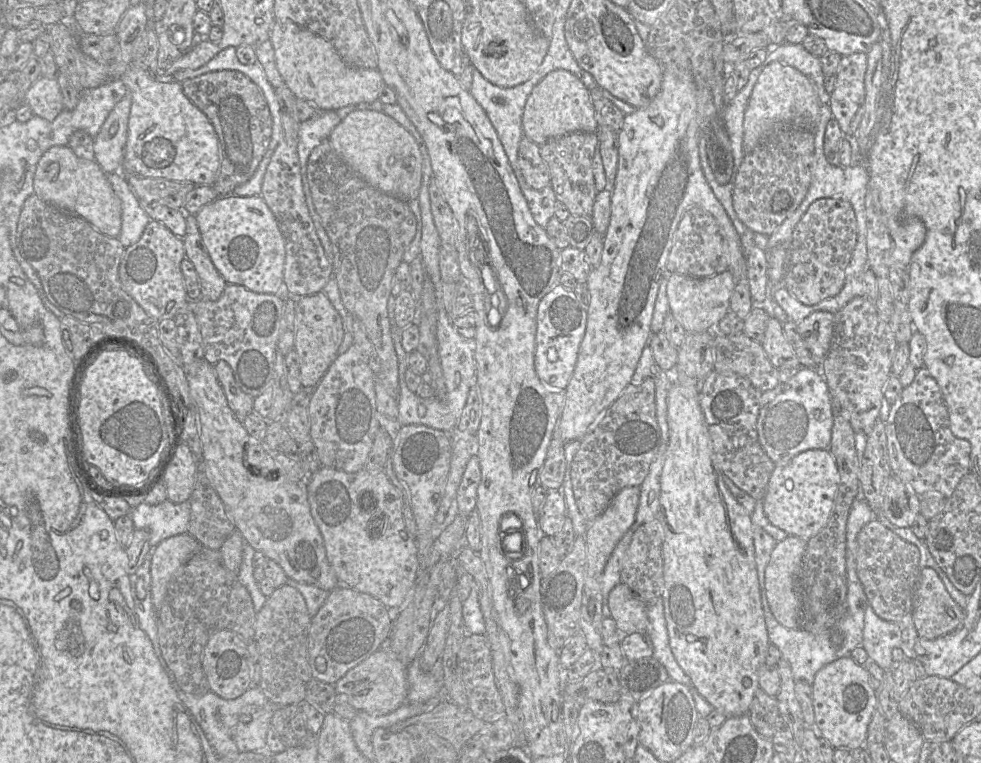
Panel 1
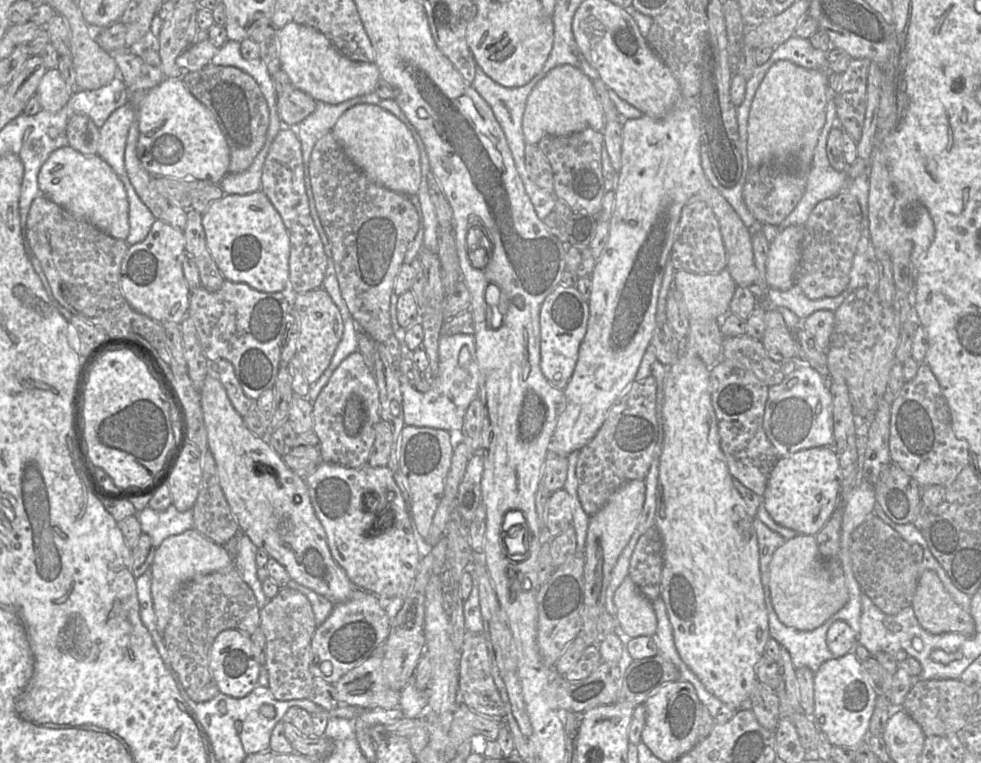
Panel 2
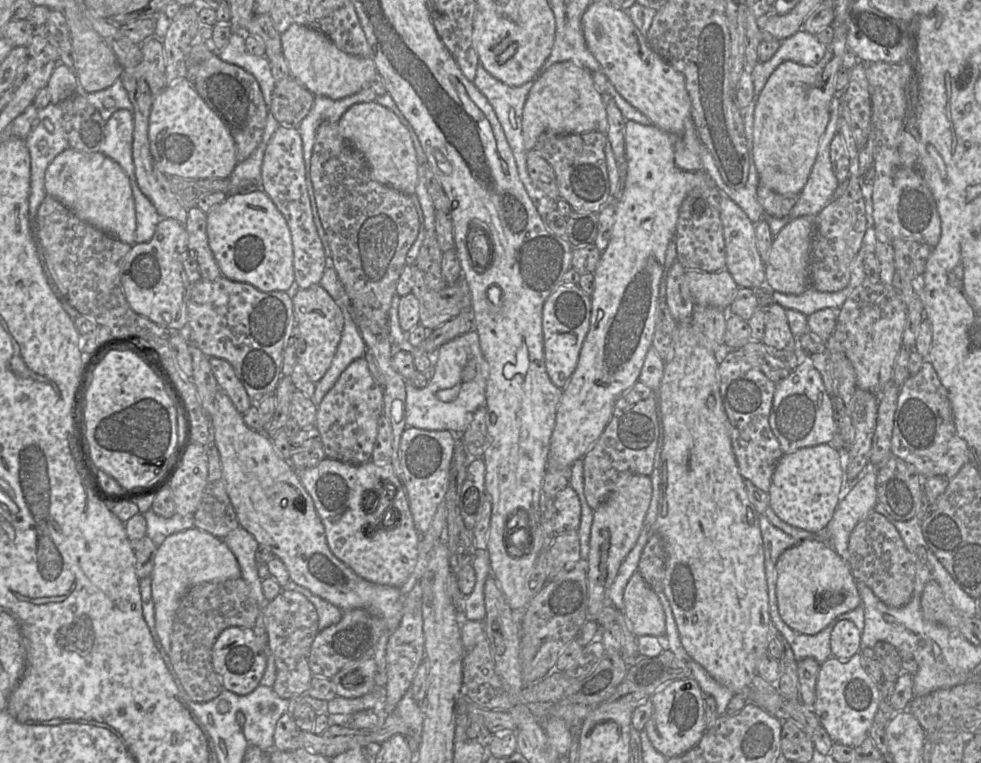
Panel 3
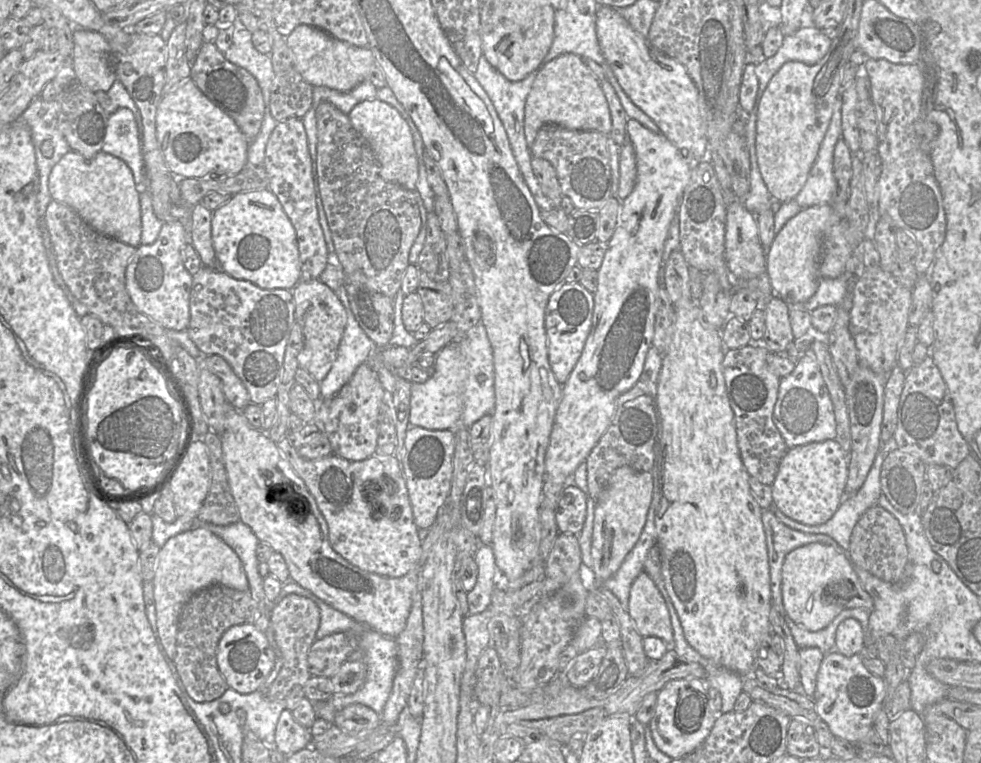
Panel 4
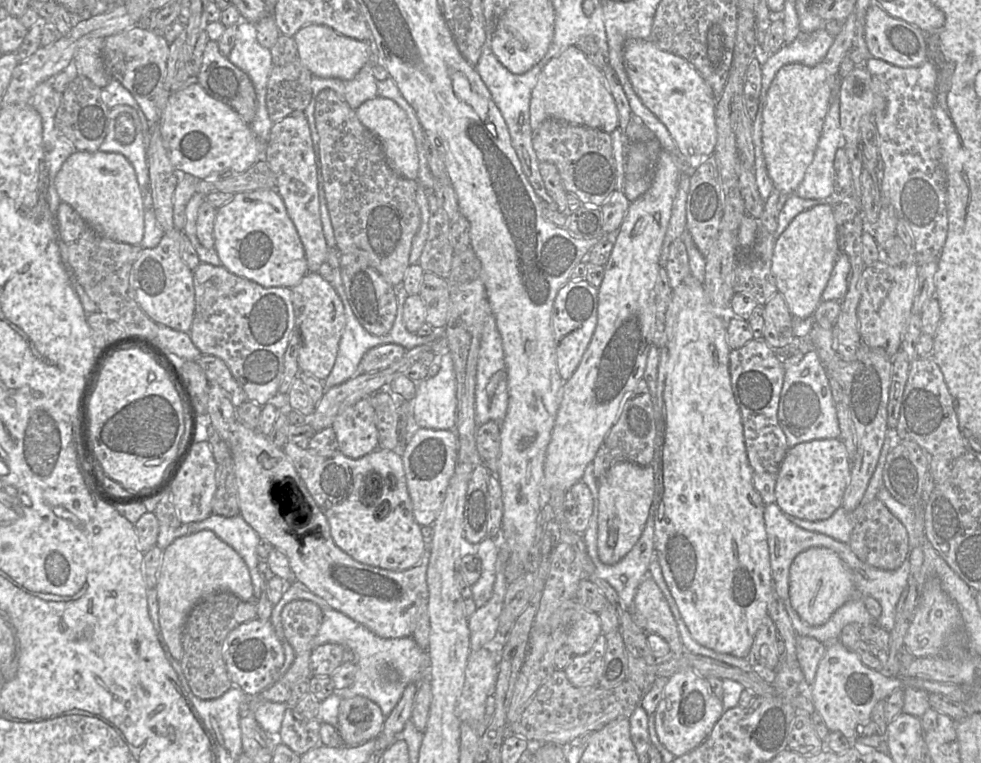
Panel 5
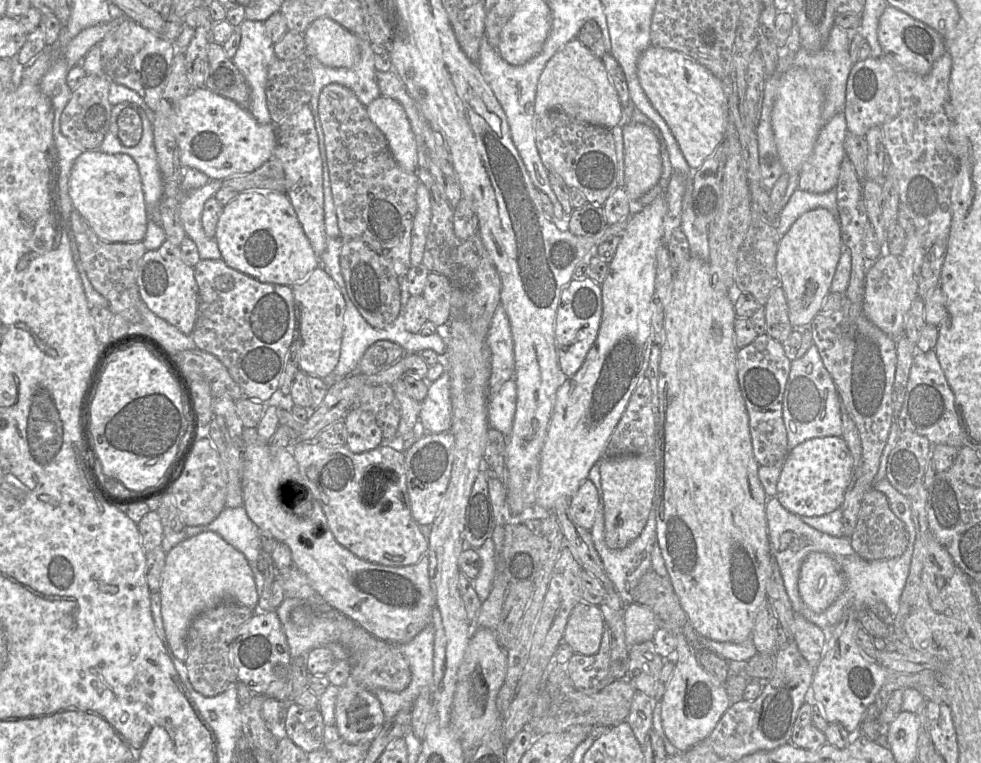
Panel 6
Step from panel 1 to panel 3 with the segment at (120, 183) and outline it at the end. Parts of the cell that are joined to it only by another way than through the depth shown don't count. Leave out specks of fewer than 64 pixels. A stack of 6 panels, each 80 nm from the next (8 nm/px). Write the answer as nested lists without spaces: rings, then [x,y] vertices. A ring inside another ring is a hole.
[[[129,181],[133,193],[136,215],[135,242],[144,243],[151,240],[161,216],[156,208],[139,189],[136,181]]]

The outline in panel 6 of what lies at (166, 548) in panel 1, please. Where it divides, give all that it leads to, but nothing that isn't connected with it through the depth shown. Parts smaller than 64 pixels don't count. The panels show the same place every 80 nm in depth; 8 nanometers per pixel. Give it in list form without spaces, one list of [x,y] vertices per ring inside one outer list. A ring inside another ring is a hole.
[[[207,531],[187,538],[166,555],[160,587],[161,613],[168,643],[175,657],[181,662],[187,659],[187,632],[197,614],[224,600],[233,600],[249,608],[257,609],[258,594],[253,573],[245,557],[228,544],[220,535]]]

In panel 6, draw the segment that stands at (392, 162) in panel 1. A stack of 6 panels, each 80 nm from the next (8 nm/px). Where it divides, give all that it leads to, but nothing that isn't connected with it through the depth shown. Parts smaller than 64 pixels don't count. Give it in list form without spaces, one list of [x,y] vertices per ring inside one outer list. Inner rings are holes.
[[[380,96],[366,106],[371,121],[384,134],[398,165],[407,172],[418,169],[417,144],[403,106],[395,99]]]

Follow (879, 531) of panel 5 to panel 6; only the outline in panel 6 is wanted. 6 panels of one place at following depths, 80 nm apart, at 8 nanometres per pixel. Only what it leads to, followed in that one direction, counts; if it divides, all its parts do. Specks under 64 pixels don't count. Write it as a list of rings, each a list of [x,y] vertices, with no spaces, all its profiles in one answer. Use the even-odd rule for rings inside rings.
[[[870,488],[863,497],[856,527],[849,540],[853,550],[862,559],[879,561],[902,555],[908,546],[908,532],[891,511],[887,497],[875,488]]]

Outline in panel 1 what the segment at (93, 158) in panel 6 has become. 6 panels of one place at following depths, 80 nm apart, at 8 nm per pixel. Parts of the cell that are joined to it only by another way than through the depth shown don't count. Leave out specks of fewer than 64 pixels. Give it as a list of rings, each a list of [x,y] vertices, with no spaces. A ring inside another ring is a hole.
[[[52,146],[41,156],[33,180],[34,195],[55,207],[83,218],[101,233],[118,237],[122,206],[107,174],[95,160],[79,158],[66,146]]]

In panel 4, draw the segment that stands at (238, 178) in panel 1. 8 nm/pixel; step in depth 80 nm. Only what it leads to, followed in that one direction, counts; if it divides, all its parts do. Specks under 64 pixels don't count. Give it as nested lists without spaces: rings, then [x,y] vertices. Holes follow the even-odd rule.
[[[214,42],[203,43],[195,61],[191,64],[190,79],[208,99],[236,122],[249,141],[258,135],[265,111],[258,82],[246,69],[228,61]]]

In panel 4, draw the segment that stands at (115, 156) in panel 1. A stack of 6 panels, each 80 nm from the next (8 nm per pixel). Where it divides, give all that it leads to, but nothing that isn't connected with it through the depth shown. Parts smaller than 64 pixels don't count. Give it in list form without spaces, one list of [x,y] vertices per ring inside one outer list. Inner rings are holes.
[[[126,107],[119,108],[109,116],[102,151],[122,159],[131,169],[136,183],[146,182],[138,125],[130,109]]]

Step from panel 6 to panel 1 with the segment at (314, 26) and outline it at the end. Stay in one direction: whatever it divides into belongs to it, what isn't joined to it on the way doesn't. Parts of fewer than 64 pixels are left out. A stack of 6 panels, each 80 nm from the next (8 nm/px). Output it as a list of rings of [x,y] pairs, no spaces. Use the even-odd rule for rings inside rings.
[[[275,20],[269,39],[273,45],[277,69],[296,99],[308,101],[322,111],[379,99],[385,84],[378,69],[347,65],[333,45],[322,36],[292,21]]]

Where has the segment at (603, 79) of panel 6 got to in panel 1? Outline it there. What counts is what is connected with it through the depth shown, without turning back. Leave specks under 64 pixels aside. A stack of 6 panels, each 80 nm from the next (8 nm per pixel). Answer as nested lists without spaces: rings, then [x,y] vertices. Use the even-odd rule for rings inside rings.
[[[566,70],[550,72],[533,88],[526,101],[522,115],[522,130],[524,136],[538,146],[572,133],[596,133],[598,125],[590,90]]]

